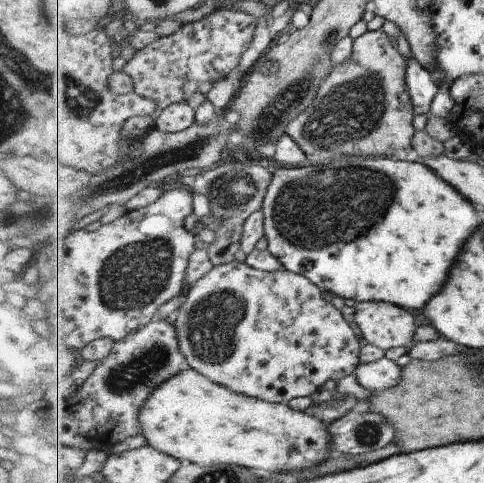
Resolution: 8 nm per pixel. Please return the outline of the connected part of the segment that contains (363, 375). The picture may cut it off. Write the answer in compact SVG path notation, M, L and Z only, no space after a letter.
M385 356L375 362L359 363L354 375L362 387L371 391L384 391L401 383L402 368Z

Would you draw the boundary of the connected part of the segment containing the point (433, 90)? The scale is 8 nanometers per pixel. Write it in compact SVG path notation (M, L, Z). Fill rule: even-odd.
M417 57L406 58L407 84L410 87L410 95L414 104L414 112L430 116L429 108L433 98L437 96L440 86L435 82L432 74L425 68Z

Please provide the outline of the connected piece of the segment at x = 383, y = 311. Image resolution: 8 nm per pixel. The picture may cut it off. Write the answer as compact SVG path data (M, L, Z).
M356 301L355 326L367 343L389 350L413 345L417 328L415 313L383 301Z

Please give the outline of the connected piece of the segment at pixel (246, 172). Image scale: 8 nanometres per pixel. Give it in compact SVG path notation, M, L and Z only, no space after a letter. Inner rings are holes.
M241 160L224 161L217 168L198 173L195 176L189 190L193 193L203 194L209 200L212 216L223 220L213 231L214 241L205 245L207 251L211 252L213 264L227 264L242 248L244 224L254 212L262 210L264 207L264 200L273 177L271 163L251 160L245 162L241 162Z

